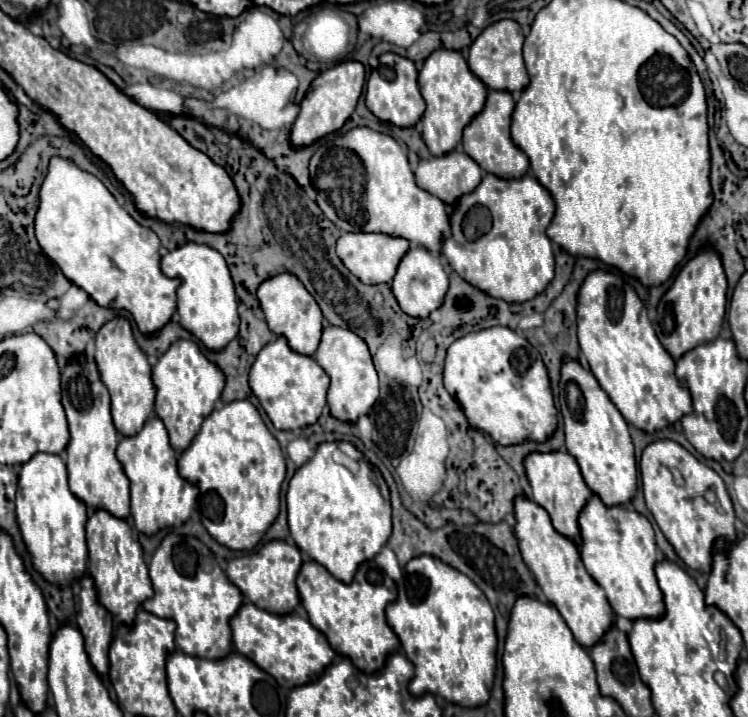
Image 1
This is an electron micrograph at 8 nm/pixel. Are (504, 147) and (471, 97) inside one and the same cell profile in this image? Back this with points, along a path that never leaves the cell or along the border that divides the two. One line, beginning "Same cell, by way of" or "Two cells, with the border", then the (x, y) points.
Two cells, with the border (460, 148), (460, 143), (463, 140), (464, 128), (472, 121), (472, 118), (474, 118), (476, 114), (479, 114), (482, 111), (489, 89)

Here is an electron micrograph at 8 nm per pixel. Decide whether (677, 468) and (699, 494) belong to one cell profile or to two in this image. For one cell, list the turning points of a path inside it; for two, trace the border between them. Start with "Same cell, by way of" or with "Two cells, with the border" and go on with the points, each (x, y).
Same cell, by way of (692, 466)

